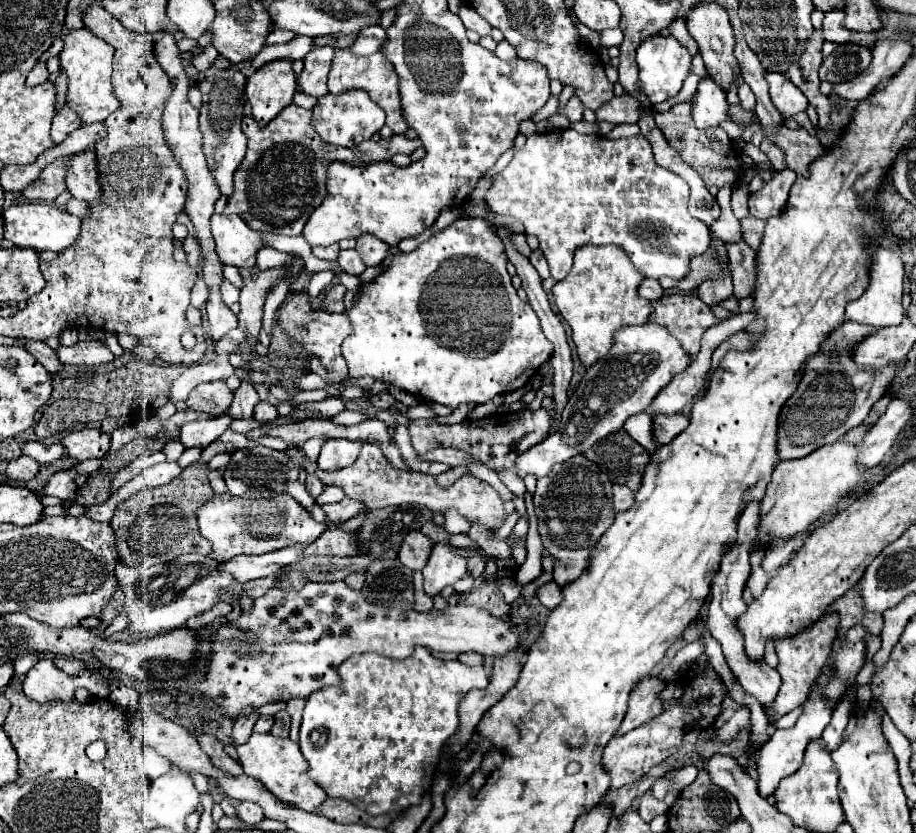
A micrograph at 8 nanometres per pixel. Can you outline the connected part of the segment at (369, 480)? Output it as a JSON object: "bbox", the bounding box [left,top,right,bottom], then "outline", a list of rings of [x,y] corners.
{"bbox":[286,444,506,532],"outline":[[[364,444],[360,450],[360,456],[356,458],[356,462],[352,466],[346,466],[342,470],[336,470],[334,474],[322,474],[322,470],[318,470],[316,464],[306,464],[306,460],[302,458],[302,450],[298,446],[290,446],[286,450],[290,454],[290,458],[294,458],[294,462],[298,462],[300,466],[304,466],[308,472],[314,472],[318,478],[322,478],[324,484],[336,484],[340,486],[348,498],[360,500],[364,502],[370,510],[374,508],[386,508],[386,506],[400,506],[400,504],[420,504],[430,508],[432,512],[446,512],[450,508],[458,510],[466,522],[470,526],[478,524],[490,532],[496,532],[502,528],[504,520],[506,520],[506,510],[504,510],[504,500],[500,498],[500,494],[486,482],[482,482],[480,478],[472,476],[472,474],[464,474],[462,478],[456,480],[454,486],[450,486],[448,490],[440,488],[436,484],[436,480],[430,474],[422,474],[422,472],[408,472],[408,470],[398,470],[394,468],[382,454],[382,450],[374,444]]]}

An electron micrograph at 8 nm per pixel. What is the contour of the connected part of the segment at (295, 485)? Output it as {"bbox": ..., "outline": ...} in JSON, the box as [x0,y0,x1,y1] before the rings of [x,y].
{"bbox":[286,481,315,513],"outline":[[[298,481],[292,482],[288,484],[286,492],[297,500],[306,510],[310,513],[312,512],[315,499],[308,494],[305,485]]]}

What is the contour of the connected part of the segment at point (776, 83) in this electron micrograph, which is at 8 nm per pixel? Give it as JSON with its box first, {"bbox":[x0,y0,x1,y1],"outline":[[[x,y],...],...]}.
{"bbox":[766,72,808,120],"outline":[[[766,72],[766,80],[770,84],[772,104],[786,120],[794,118],[798,112],[806,112],[806,108],[808,108],[806,96],[784,74]]]}

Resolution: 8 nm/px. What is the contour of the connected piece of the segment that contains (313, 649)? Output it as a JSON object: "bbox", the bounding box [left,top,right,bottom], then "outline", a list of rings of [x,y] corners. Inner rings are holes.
{"bbox":[198,582,520,716],"outline":[[[308,582],[300,592],[294,592],[294,590],[288,590],[288,592],[282,592],[278,588],[272,588],[268,590],[264,596],[256,598],[254,600],[254,608],[252,608],[252,614],[246,616],[242,614],[236,622],[232,624],[226,624],[222,626],[212,638],[212,656],[210,656],[210,670],[208,670],[208,680],[202,682],[198,686],[200,694],[208,696],[214,700],[214,706],[220,706],[220,710],[228,716],[238,716],[238,714],[248,714],[250,710],[254,708],[260,708],[272,700],[290,700],[290,698],[296,698],[296,696],[302,696],[302,698],[308,698],[312,692],[320,690],[322,686],[330,686],[330,684],[336,684],[336,670],[338,666],[350,658],[352,654],[362,654],[362,652],[374,652],[374,654],[382,654],[382,656],[388,656],[388,658],[396,658],[396,660],[402,660],[402,658],[408,658],[412,652],[414,652],[414,646],[426,646],[426,648],[432,648],[432,650],[442,650],[442,652],[454,652],[454,654],[466,654],[466,652],[476,652],[476,654],[482,654],[482,656],[488,656],[488,658],[494,658],[494,656],[504,656],[508,652],[512,652],[516,646],[520,646],[520,626],[516,626],[514,622],[510,620],[502,620],[498,616],[492,616],[488,610],[484,610],[482,606],[464,606],[464,604],[458,604],[458,606],[448,606],[444,610],[430,610],[430,612],[404,612],[404,610],[396,610],[396,608],[378,608],[378,606],[372,606],[368,604],[360,592],[354,592],[350,590],[344,582]]]}

